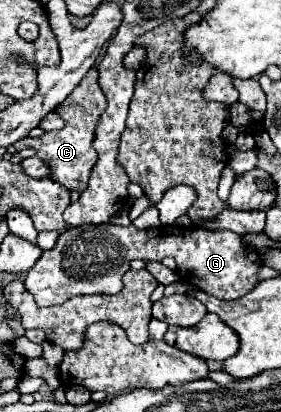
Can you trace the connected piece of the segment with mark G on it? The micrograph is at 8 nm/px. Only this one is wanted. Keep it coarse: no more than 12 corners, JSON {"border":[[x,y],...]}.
{"border":[[65,229],[27,271],[39,307],[119,293],[133,259],[173,257],[219,299],[257,285],[227,229]]}

